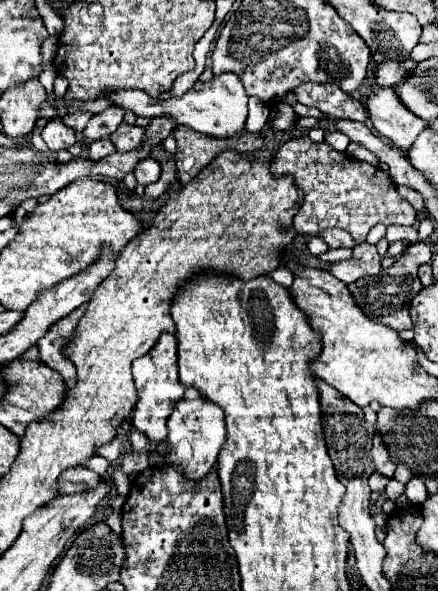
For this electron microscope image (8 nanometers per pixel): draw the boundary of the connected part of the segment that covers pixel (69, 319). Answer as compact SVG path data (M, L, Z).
M84 303L82 307L74 309L74 311L72 311L70 315L66 315L64 319L60 319L58 323L54 323L54 327L50 327L50 331L38 341L40 359L42 359L48 367L56 369L56 371L62 375L64 383L66 383L70 389L74 389L74 385L76 385L76 367L74 367L74 363L64 355L64 349L66 349L66 345L74 339L74 333L76 333L76 329L78 329L78 321L80 321L80 317L84 315L86 307L88 307L88 305Z

